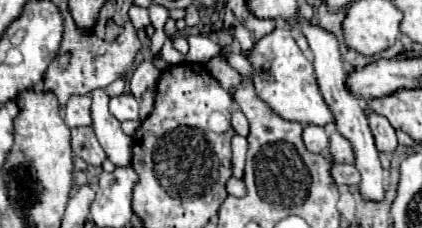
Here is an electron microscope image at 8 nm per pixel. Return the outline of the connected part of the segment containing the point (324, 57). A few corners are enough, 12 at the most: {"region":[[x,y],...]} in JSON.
{"region":[[299,22],[319,92],[355,150],[359,194],[383,200],[385,170],[365,116],[347,90],[337,38]]}

